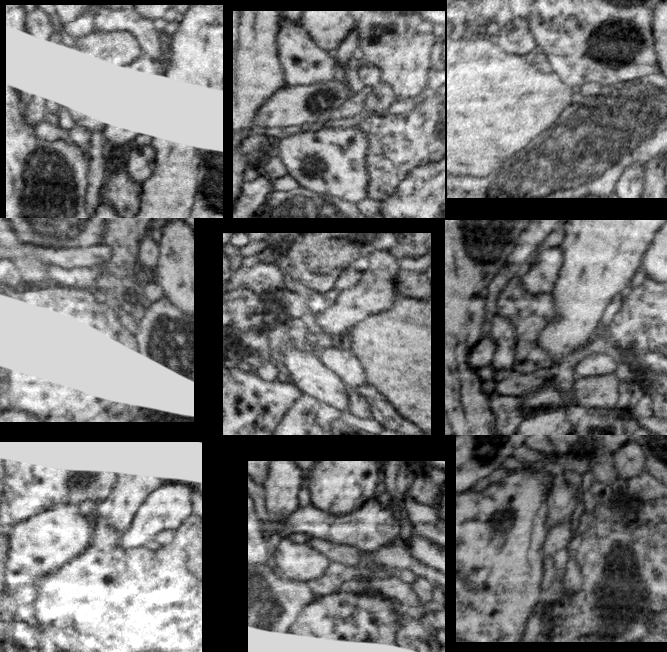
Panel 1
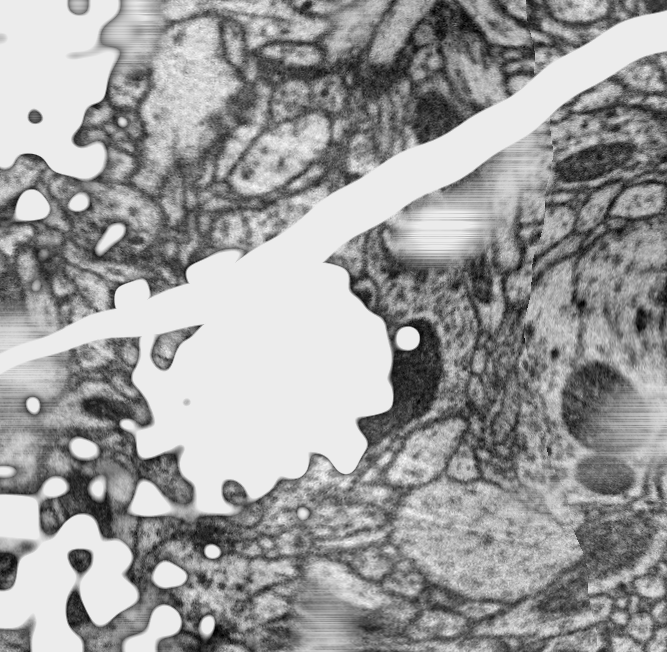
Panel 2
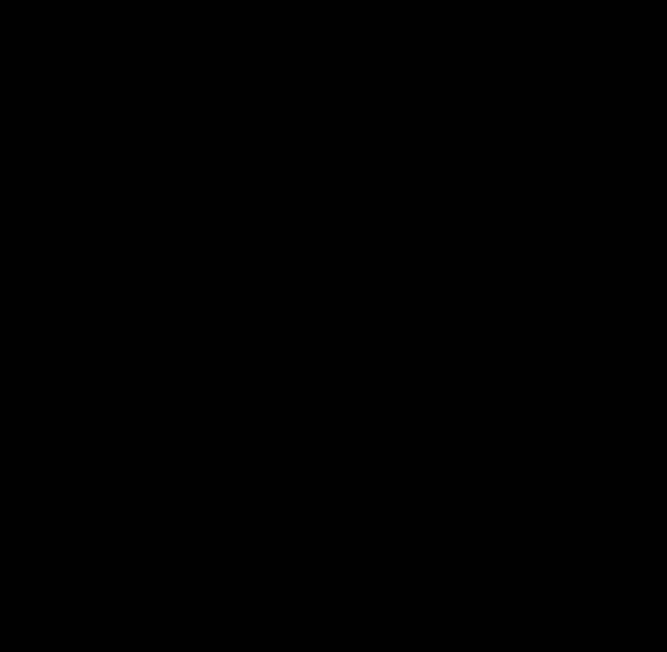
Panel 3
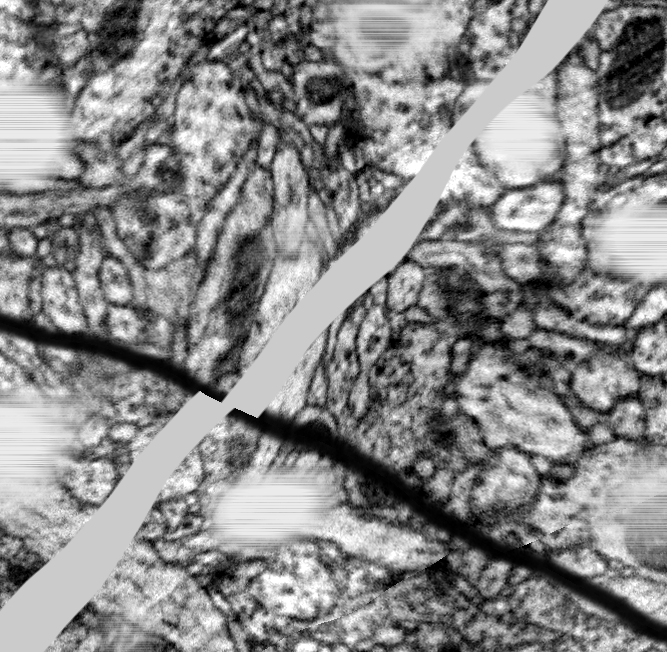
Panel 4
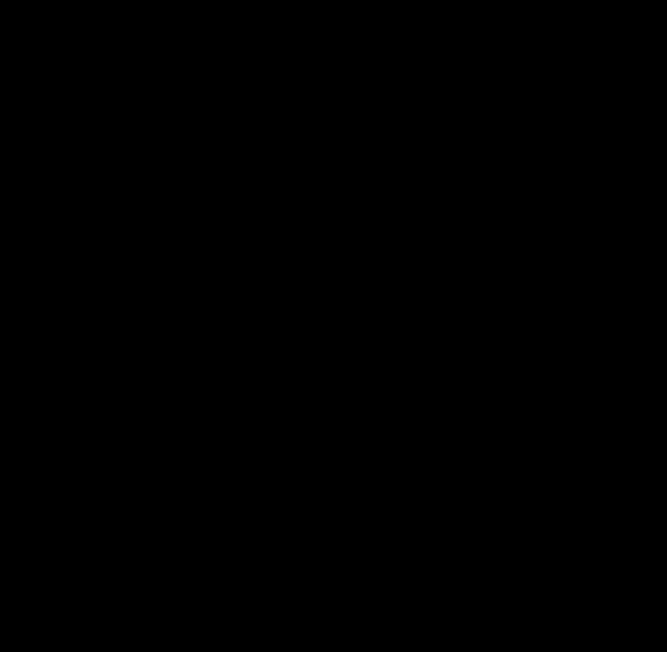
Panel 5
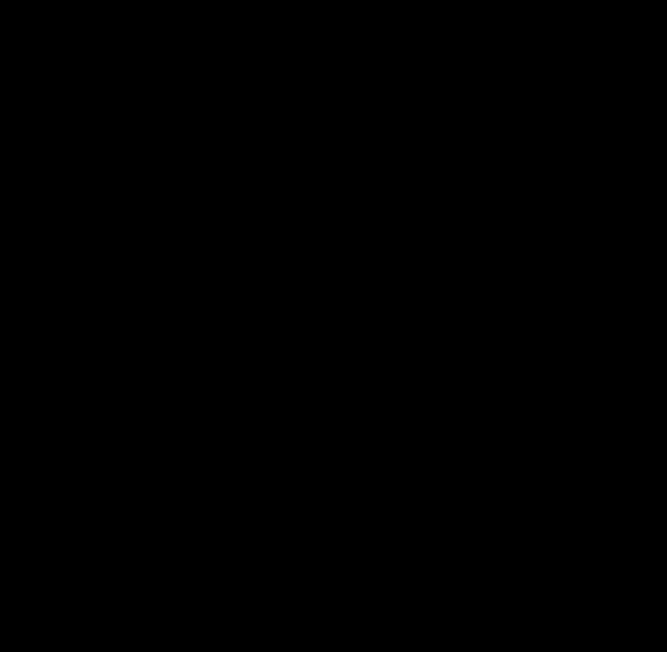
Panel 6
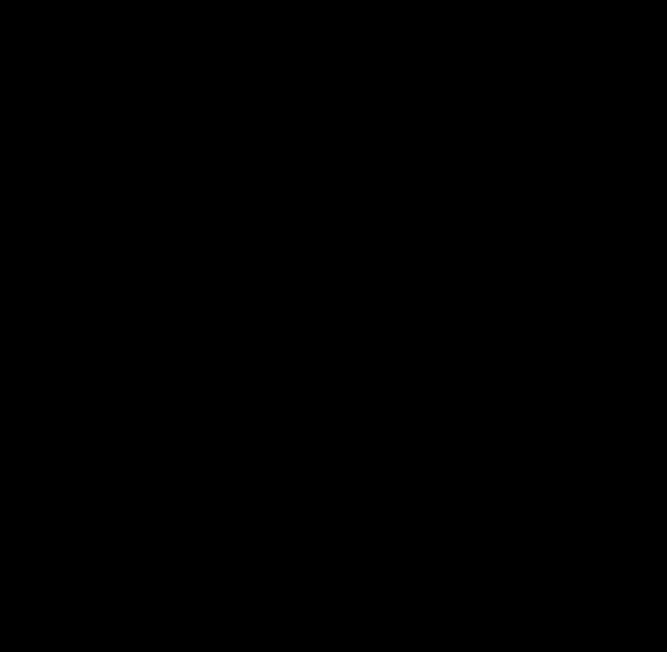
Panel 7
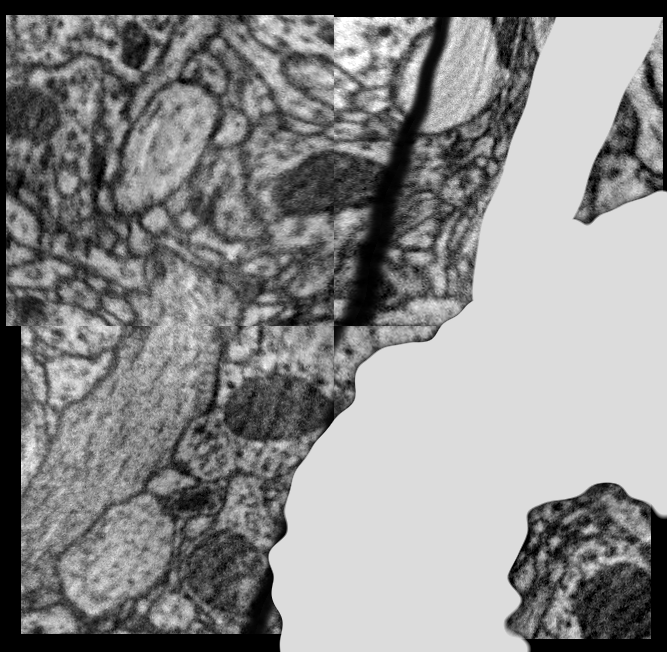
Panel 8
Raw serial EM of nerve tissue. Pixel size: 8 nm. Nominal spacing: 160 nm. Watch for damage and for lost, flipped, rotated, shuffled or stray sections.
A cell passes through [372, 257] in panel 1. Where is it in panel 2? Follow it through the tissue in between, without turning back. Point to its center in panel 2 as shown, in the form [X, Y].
[425, 452]

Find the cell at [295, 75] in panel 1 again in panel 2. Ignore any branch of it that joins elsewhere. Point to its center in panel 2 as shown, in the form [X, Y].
[41, 309]

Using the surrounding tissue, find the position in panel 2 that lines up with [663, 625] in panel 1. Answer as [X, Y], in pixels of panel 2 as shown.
[446, 404]

